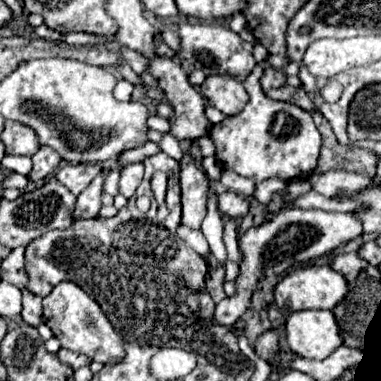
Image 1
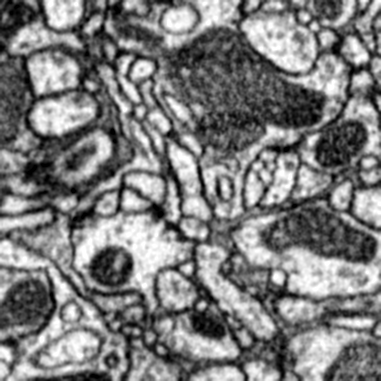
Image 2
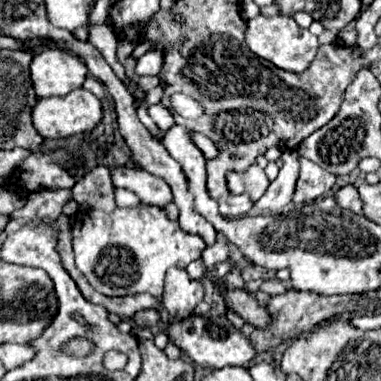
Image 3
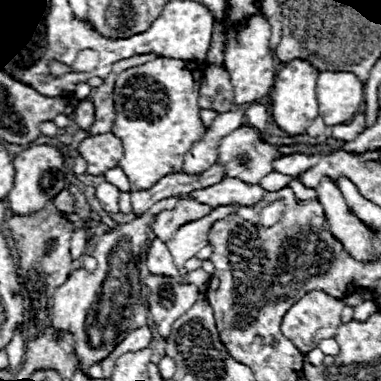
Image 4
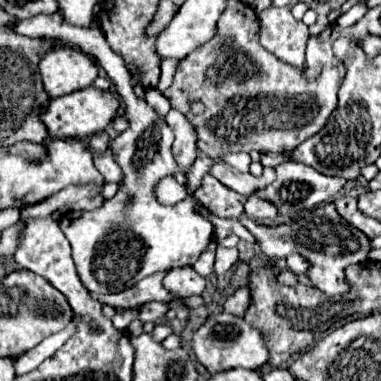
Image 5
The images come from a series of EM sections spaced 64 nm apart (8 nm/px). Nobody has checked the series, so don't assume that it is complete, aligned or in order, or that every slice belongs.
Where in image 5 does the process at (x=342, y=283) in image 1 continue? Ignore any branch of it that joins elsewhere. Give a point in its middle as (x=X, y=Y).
(x=89, y=111)

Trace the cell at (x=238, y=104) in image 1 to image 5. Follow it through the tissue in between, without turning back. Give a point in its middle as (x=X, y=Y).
(x=183, y=281)

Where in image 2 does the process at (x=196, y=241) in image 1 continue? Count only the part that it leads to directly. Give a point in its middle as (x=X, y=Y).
(x=188, y=140)

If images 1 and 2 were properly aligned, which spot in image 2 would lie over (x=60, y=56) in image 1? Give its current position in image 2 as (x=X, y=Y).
(x=342, y=301)

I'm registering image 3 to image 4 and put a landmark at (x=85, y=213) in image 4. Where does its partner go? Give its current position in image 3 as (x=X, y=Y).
(x=241, y=286)

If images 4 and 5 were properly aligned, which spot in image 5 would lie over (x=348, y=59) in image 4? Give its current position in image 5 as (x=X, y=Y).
(x=23, y=71)

